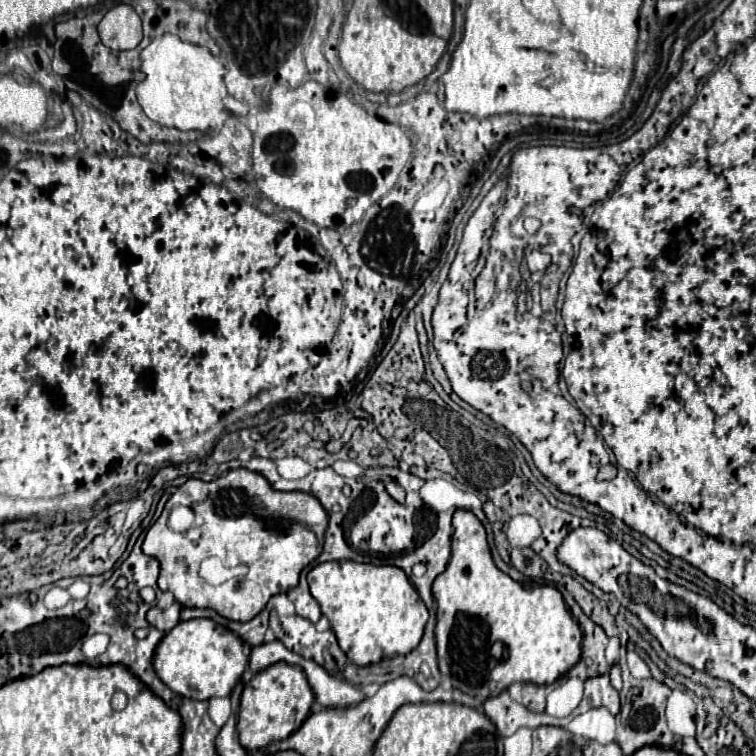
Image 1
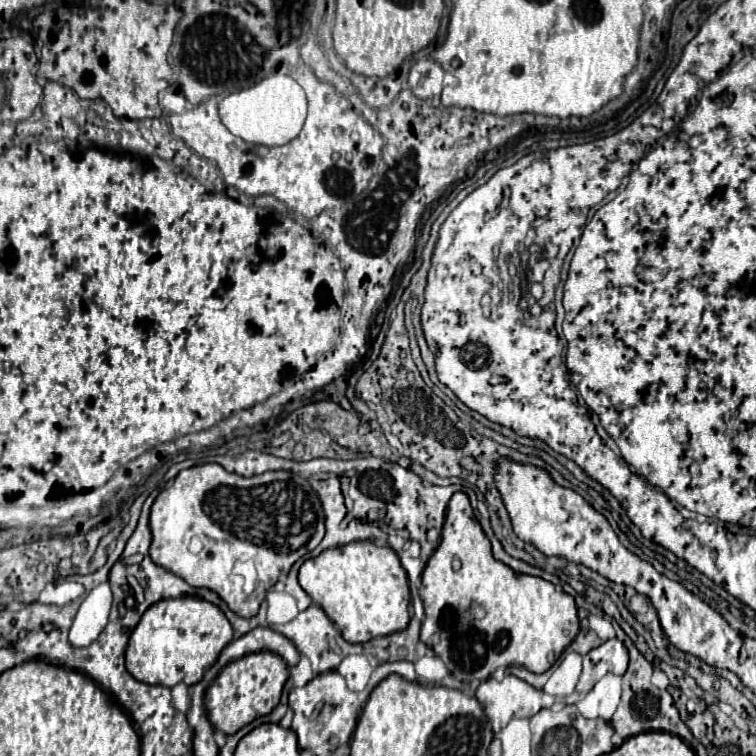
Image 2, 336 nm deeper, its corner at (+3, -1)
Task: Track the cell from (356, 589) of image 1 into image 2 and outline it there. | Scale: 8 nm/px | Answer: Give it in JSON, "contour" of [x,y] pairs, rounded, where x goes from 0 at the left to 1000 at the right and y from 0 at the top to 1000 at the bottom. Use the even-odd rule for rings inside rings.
{"contour":[[[480,714],[427,728],[419,738],[403,741],[396,754],[396,775],[419,802],[430,807],[435,820],[464,852],[480,852],[501,841],[515,841],[541,828],[541,767],[525,730],[515,722],[499,722]]]}

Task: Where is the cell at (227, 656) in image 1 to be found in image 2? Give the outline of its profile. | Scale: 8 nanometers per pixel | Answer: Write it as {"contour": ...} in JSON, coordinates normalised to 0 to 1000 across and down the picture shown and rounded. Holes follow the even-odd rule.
{"contour":[[[255,788],[213,794],[192,810],[171,844],[165,862],[168,886],[192,905],[197,902],[229,910],[242,902],[247,907],[255,907],[269,899],[271,886],[284,878],[292,860],[306,847],[308,831],[287,802]]]}

